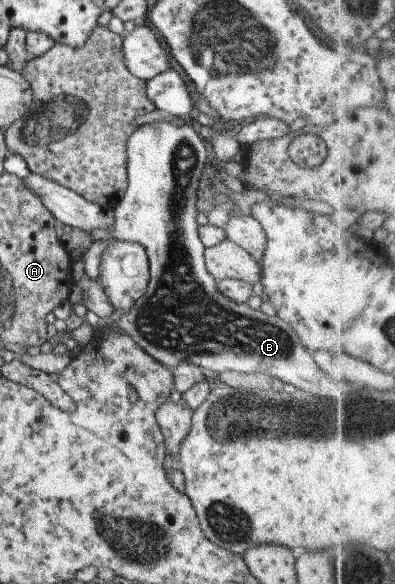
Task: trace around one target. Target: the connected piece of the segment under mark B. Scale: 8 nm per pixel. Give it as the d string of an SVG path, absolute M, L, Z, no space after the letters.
M188 120L180 126L173 125L172 122L173 121L155 121L149 124L143 124L142 126L139 125L139 127L136 127L135 131L127 137L127 187L125 188L123 197L119 200L119 203L112 209L113 219L115 219L115 223L113 224L113 237L117 237L118 240L127 240L131 243L137 243L137 245L143 247L145 255L148 257L149 281L147 282L145 293L143 293L143 295L133 303L129 308L129 311L127 311L125 315L121 316L120 319L113 321L115 327L117 327L119 331L123 331L125 335L129 335L129 337L133 339L133 343L135 343L139 349L143 349L147 355L153 357L153 359L157 360L161 365L164 365L169 370L173 369L173 367L177 367L179 363L190 363L204 371L206 374L215 373L217 375L219 371L225 371L225 369L229 369L229 371L239 371L241 373L259 372L275 377L275 379L279 379L282 383L289 383L289 385L296 387L297 390L305 391L305 393L309 393L309 395L313 395L313 397L323 397L323 400L346 400L351 397L351 395L354 395L355 390L360 391L363 388L366 388L351 383L342 375L334 374L327 368L324 361L317 358L315 355L310 354L308 351L305 351L305 349L301 347L301 342L291 327L289 327L284 321L281 321L276 315L267 316L259 309L249 308L247 304L233 303L233 301L227 299L227 297L223 297L223 295L215 289L216 281L211 277L211 275L209 275L209 273L207 273L207 269L205 269L205 261L203 257L205 247L201 241L199 241L198 225L195 222L195 215L198 213L195 209L195 201L197 201L197 195L195 193L197 193L197 185L199 185L199 177L201 177L201 169L203 169L203 165L205 165L205 159L208 159L209 156L208 145L204 140L203 134L196 133Z

